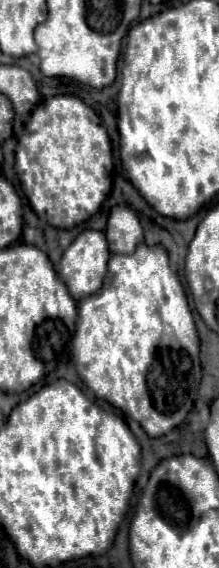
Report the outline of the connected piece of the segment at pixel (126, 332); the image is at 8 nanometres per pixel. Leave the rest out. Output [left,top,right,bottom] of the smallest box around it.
[73,244,201,436]

